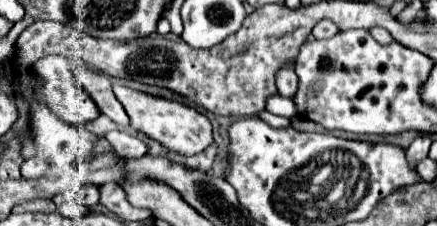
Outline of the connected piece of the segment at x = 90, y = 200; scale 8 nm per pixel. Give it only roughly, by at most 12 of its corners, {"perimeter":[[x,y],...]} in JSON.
{"perimeter":[[82,187],[86,207],[94,207],[100,199],[96,187]]}

